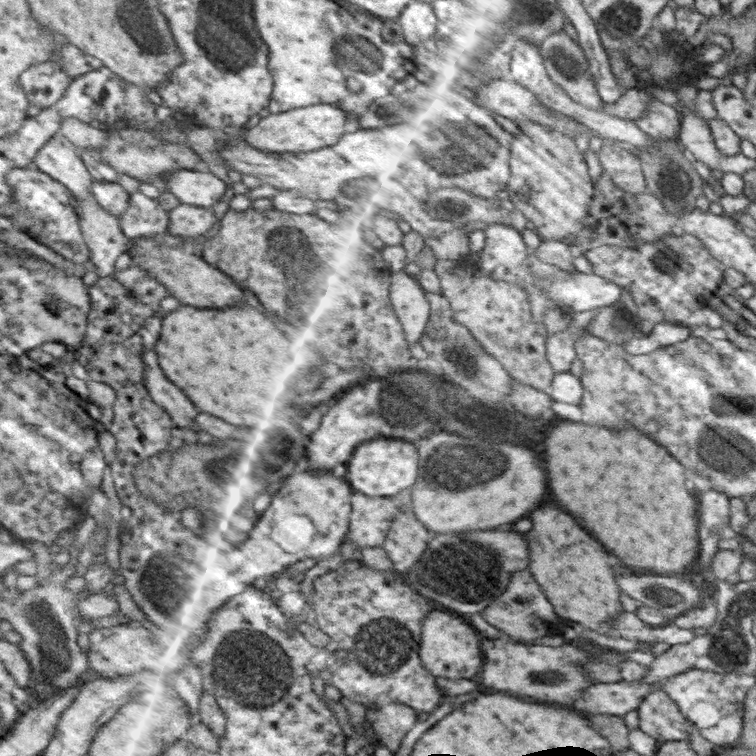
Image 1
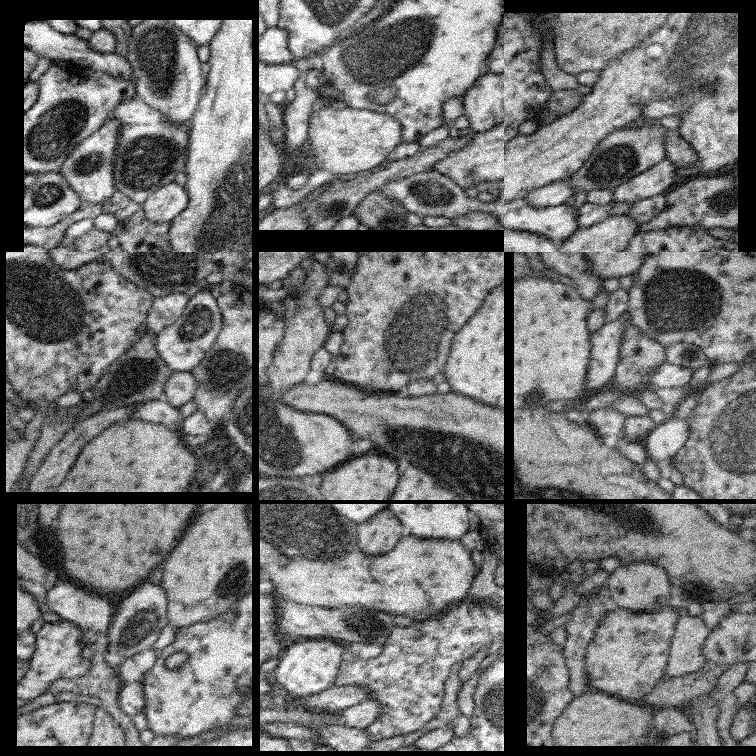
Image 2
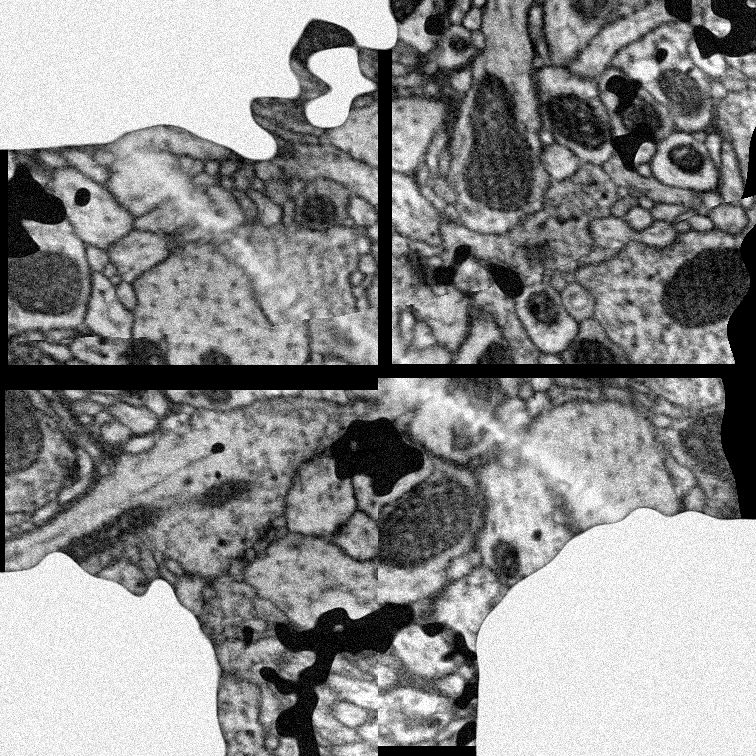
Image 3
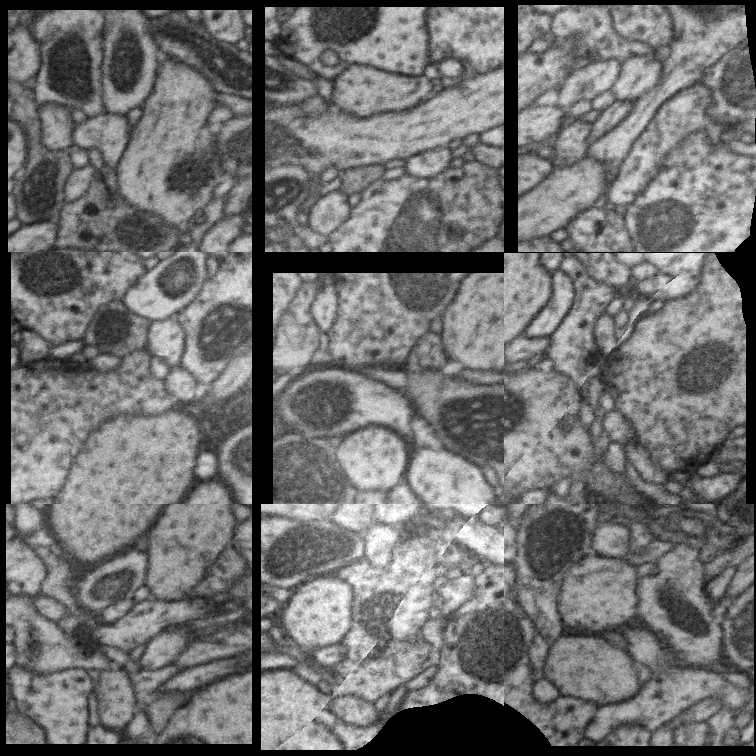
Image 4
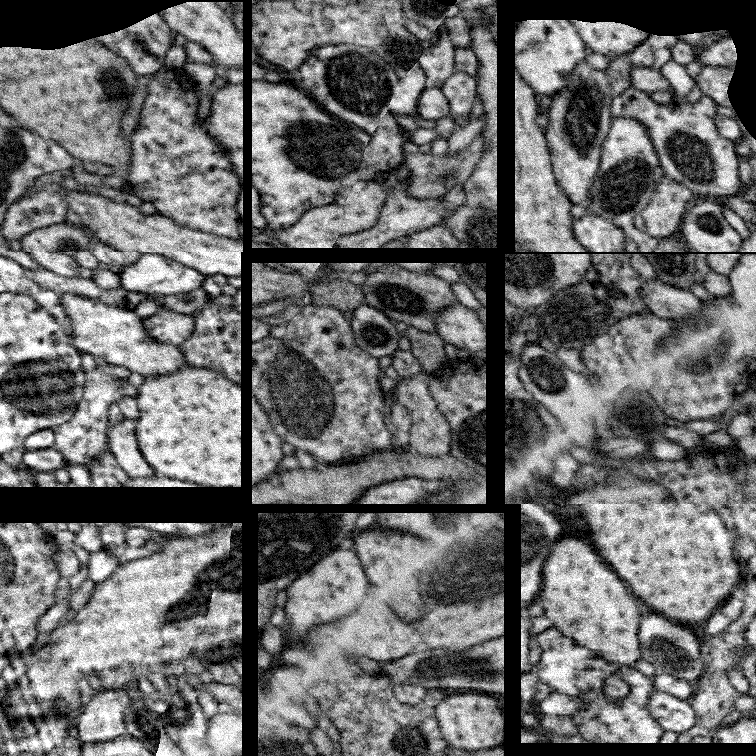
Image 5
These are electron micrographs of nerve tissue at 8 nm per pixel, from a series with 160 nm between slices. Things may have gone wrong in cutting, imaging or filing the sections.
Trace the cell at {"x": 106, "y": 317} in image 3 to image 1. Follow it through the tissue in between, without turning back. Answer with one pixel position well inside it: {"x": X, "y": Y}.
{"x": 162, "y": 390}

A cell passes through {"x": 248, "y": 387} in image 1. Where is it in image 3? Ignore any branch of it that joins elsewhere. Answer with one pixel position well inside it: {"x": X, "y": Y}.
{"x": 197, "y": 326}

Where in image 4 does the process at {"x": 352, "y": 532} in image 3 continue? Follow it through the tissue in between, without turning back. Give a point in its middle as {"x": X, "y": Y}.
{"x": 354, "y": 509}

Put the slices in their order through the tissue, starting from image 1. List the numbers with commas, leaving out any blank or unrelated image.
1, 4, 5, 2, 3

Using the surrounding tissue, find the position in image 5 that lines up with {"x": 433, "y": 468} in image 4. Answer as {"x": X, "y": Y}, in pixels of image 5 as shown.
{"x": 334, "y": 585}

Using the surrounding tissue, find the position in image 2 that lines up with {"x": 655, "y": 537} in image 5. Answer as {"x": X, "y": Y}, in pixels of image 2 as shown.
{"x": 136, "y": 520}

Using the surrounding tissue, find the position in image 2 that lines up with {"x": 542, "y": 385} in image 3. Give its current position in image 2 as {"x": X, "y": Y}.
{"x": 182, "y": 397}

